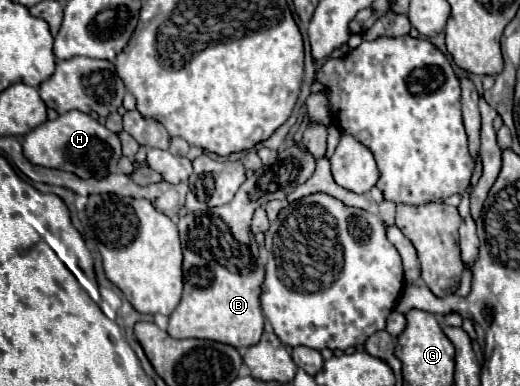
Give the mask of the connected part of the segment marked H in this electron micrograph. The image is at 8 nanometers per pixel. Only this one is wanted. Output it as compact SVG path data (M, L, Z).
M79 110L65 112L57 120L47 120L41 126L33 128L29 134L25 134L23 154L37 166L57 168L63 172L77 174L79 178L103 178L117 170L117 162L123 156L119 136L107 130L99 120Z

